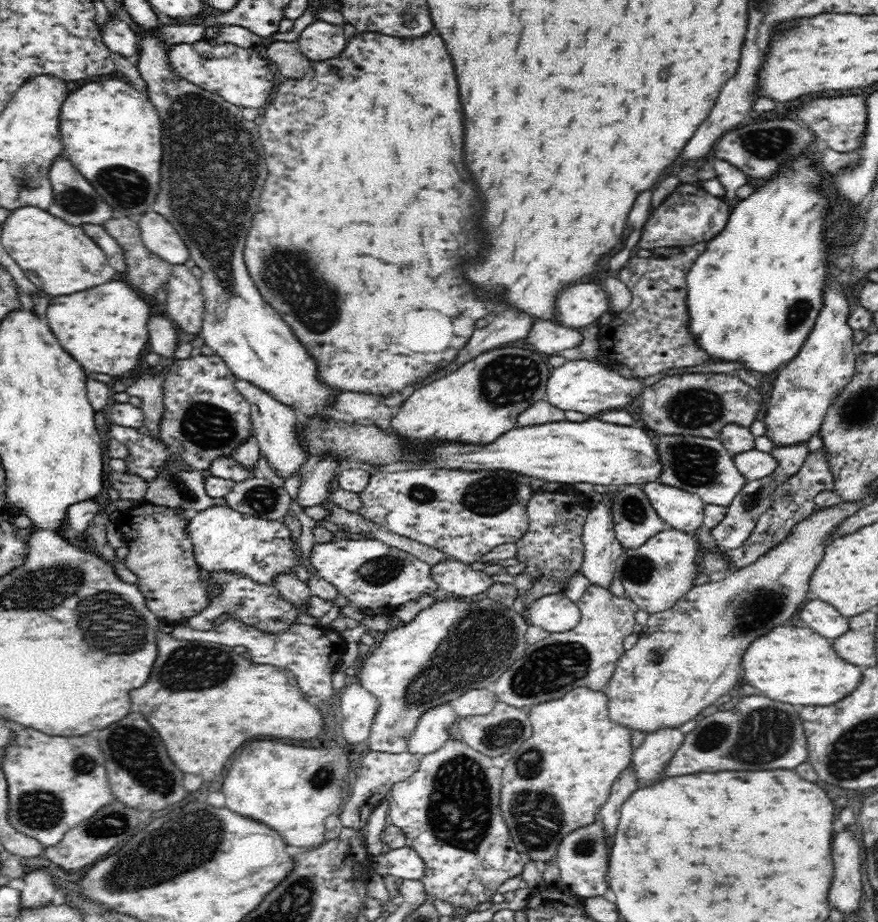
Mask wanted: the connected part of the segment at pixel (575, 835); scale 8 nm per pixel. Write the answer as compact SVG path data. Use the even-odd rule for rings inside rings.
M597 818L591 825L573 830L558 844L555 862L560 870L561 882L574 895L587 899L595 896L609 895L607 883L608 858L606 858L606 841L604 841L604 827Z

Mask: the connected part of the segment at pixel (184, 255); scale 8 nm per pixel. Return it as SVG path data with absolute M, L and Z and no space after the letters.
M156 212L140 215L140 236L151 253L165 260L169 266L181 265L190 260L189 248L165 216Z

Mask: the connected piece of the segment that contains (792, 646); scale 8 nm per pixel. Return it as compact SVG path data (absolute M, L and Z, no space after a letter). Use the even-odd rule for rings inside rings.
M778 626L772 630L772 634L766 634L758 640L754 640L750 644L750 650L746 650L744 658L742 658L742 668L744 668L744 678L750 686L758 688L760 694L778 700L778 702L786 702L786 704L798 706L830 706L842 698L846 698L846 694L852 694L858 686L858 682L862 680L862 672L858 666L848 664L836 654L836 650L832 648L832 644L822 638L820 634L814 634L810 628L798 628L798 626L790 626L790 634L788 634L788 626Z

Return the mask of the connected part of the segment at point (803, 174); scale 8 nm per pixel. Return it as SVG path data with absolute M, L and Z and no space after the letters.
M798 157L793 160L793 163L792 168L782 170L776 178L769 180L768 184L756 188L755 192L748 198L736 200L732 204L731 215L724 232L707 242L707 249L694 261L688 274L686 274L688 331L694 339L694 343L708 353L708 358L720 362L738 362L742 365L742 369L750 370L750 372L754 370L760 374L770 374L779 370L798 354L823 308L822 290L826 286L826 263L824 263L826 247L822 241L820 228L822 228L822 214L826 212L826 216L828 216L832 206L830 206L830 200L818 190L818 186L822 186L823 179L827 178L829 174L826 169L821 171L819 166L815 165L809 157Z

